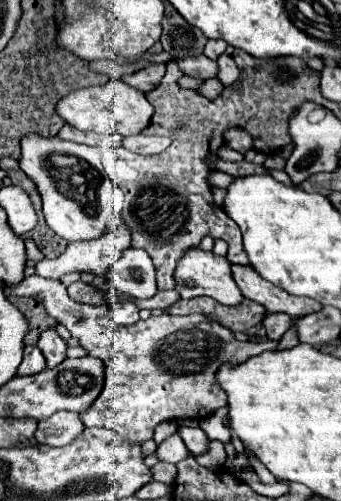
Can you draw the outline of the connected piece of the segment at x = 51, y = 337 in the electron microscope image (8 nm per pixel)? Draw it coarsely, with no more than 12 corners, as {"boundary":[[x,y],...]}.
{"boundary":[[54,326],[40,334],[36,346],[46,358],[46,368],[66,358],[66,342]]}

